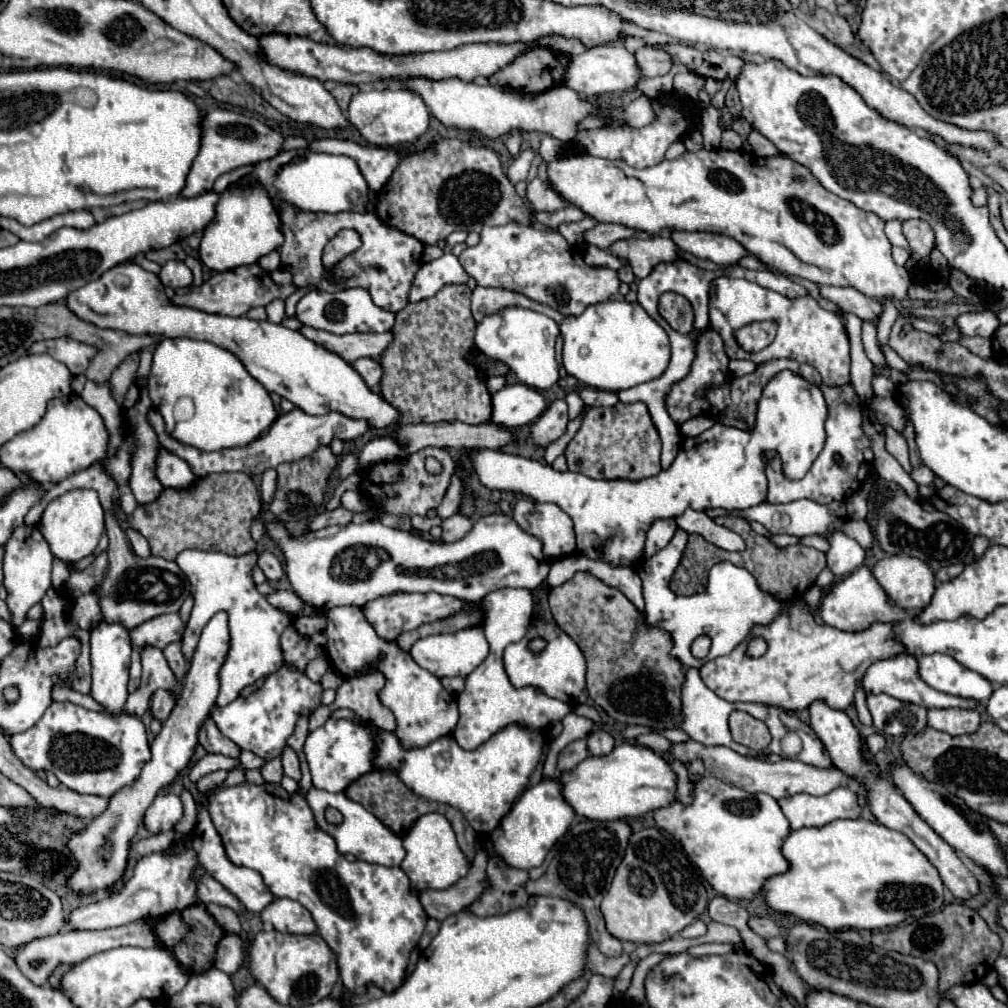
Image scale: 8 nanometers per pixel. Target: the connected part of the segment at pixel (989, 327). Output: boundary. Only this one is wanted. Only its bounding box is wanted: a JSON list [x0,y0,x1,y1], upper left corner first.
[958,311,1000,337]

